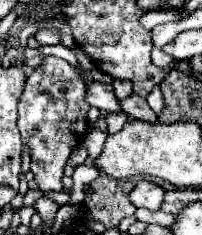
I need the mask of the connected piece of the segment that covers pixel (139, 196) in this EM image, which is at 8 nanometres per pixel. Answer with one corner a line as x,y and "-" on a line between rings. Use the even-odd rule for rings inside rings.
139,180
135,184
135,188
129,194
129,200
135,208
147,208
147,210
159,210
161,200
163,200
163,188
147,182
147,180

